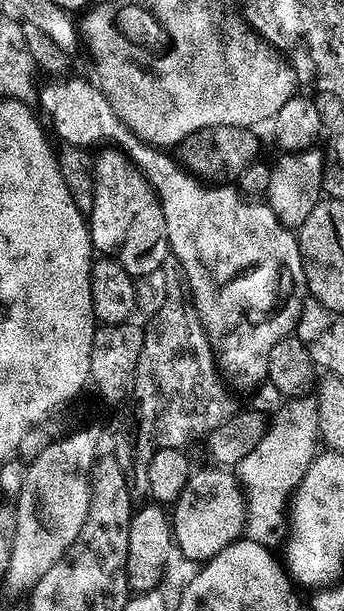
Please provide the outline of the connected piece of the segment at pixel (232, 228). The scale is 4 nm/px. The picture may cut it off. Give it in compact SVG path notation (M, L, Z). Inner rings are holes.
M55 79L52 83L47 83L43 88L41 86L37 91L37 102L43 106L42 114L47 114L46 122L51 122L50 130L63 138L62 142L68 147L81 147L91 149L94 143L103 143L106 139L112 139L116 143L114 145L138 168L143 178L147 180L147 184L155 190L155 194L159 197L159 204L163 210L165 217L165 233L167 234L167 245L170 254L173 256L174 262L183 266L183 278L187 281L187 289L189 298L194 303L197 313L201 317L201 325L207 334L207 340L211 343L211 348L215 351L217 361L224 372L236 375L239 379L244 379L247 383L263 383L267 377L269 369L269 352L273 350L273 345L277 345L277 341L281 341L286 335L292 334L299 320L299 314L303 308L304 299L308 298L307 282L305 281L305 273L303 272L303 255L299 252L299 241L296 232L290 227L286 227L277 216L273 213L273 209L265 201L256 201L254 198L245 197L244 192L236 189L231 185L208 185L206 182L200 181L196 176L188 173L174 158L171 159L166 150L156 149L150 143L145 143L138 139L126 125L117 117L117 113L113 113L113 109L109 105L109 101L104 97L103 92L99 90L94 82L86 83L83 79Z

